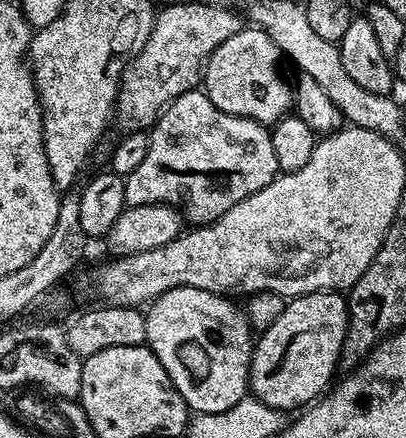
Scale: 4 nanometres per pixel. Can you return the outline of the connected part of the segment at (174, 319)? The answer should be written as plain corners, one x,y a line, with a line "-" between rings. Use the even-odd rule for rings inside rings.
172,288
164,294
157,297
148,305
145,312
145,325
147,326
147,334
145,339
147,347
155,354
155,358
159,358
159,362
163,366
163,370
167,370
167,374
171,378
171,382
175,386
175,390
179,390
179,394
184,398
185,405
194,413
199,412
222,412
223,410
231,410
231,406
235,406
235,402
239,402
249,392
249,363
253,357
253,345
255,343
255,333
249,326
248,319
240,307
236,308
234,301
228,296
219,296
215,292
207,290
199,290
198,288

